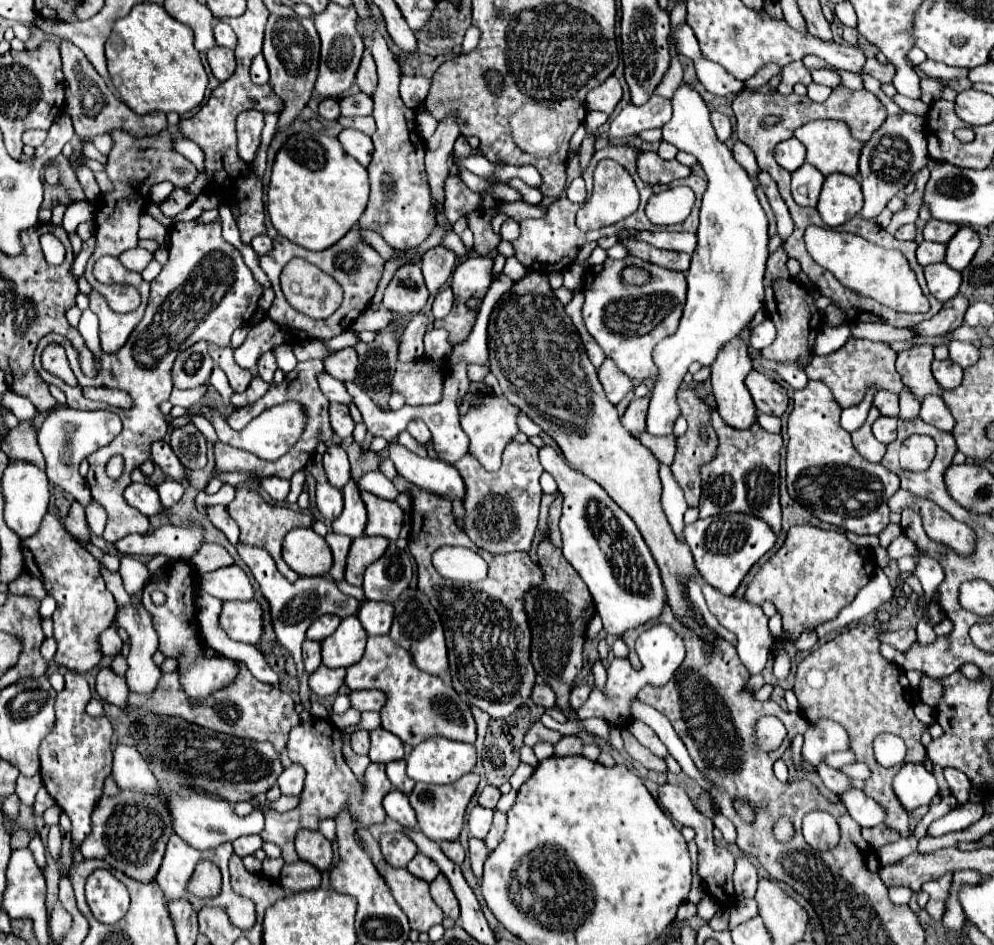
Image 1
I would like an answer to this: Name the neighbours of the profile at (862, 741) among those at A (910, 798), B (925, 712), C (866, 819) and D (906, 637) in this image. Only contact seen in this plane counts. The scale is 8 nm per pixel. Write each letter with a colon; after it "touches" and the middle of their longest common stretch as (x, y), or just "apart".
A: touches (895, 795)
B: touches (916, 716)
C: touches (878, 803)
D: touches (879, 637)

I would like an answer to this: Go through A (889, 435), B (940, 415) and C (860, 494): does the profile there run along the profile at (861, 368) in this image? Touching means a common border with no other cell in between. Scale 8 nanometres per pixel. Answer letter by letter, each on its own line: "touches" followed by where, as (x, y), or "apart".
A: apart
B: apart
C: touches (829, 390)

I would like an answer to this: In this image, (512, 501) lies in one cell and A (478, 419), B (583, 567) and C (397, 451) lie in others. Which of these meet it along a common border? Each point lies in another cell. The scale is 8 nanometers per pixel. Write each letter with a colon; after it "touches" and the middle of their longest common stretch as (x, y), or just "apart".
A: touches (483, 467)
B: touches (539, 460)
C: touches (461, 478)

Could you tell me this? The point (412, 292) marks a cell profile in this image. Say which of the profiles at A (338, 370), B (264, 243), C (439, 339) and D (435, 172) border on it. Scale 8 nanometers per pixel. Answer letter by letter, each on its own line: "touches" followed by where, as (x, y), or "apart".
A: apart
B: apart
C: apart
D: apart

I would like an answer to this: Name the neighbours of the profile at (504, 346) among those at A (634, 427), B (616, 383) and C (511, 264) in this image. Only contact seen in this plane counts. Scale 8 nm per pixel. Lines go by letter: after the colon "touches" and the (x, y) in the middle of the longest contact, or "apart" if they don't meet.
A: touches (627, 430)
B: touches (603, 388)
C: touches (523, 277)

